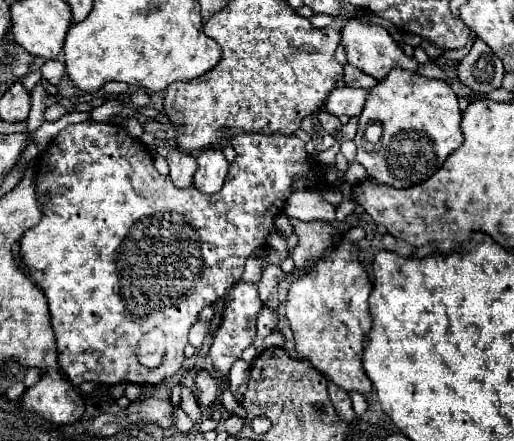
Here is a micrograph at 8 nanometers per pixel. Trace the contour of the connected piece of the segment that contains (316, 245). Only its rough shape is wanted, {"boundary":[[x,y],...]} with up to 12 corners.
{"boundary":[[290,217],[298,235],[296,267],[316,261],[338,241],[328,222]]}

